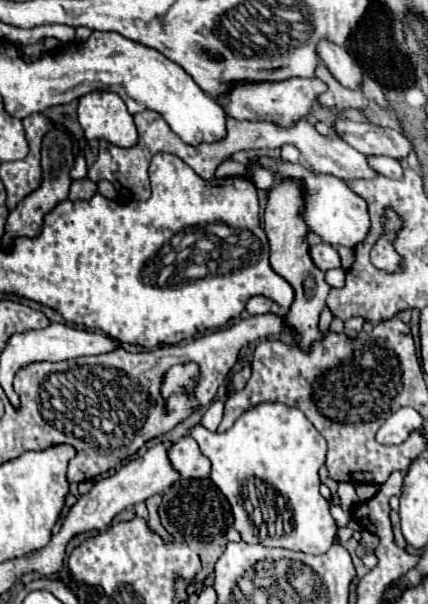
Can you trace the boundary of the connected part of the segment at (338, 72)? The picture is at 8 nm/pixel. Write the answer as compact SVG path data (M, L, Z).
M321 39L317 43L317 55L327 65L331 75L335 75L335 79L339 79L339 83L343 83L345 87L359 87L361 85L363 71L349 57L349 53L343 47L339 47L327 39Z

